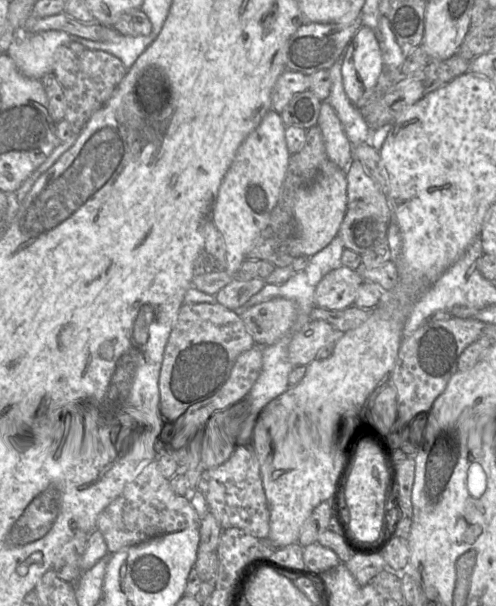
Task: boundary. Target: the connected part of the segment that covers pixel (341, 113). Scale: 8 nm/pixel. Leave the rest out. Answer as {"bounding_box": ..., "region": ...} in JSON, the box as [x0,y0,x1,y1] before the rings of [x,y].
{"bounding_box":[323,58,376,145],"region":[[[339,58],[329,69],[329,75],[331,79],[331,89],[329,96],[323,100],[328,102],[334,109],[337,117],[339,118],[346,136],[352,145],[358,145],[366,142],[368,145],[372,145],[372,134],[376,129],[370,129],[367,125],[365,119],[363,118],[360,110],[356,107],[347,97],[344,86],[343,86],[343,78],[342,78],[342,63],[343,58]]]}

